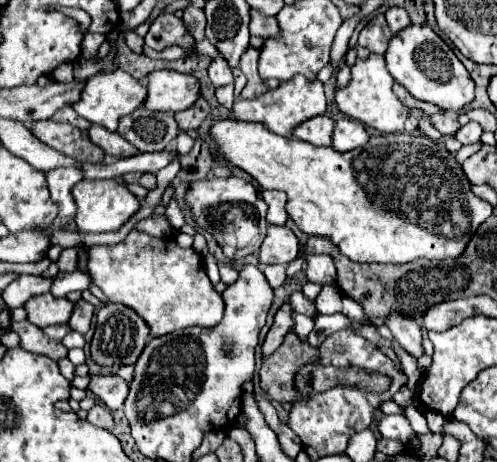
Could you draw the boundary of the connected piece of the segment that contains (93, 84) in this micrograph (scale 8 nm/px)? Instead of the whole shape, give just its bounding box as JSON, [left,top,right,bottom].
[74,68,148,132]

